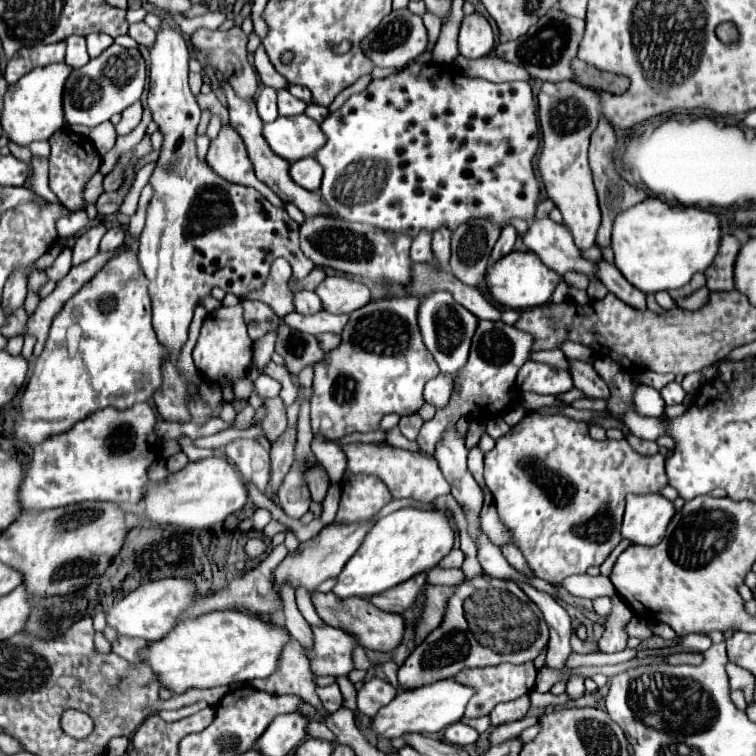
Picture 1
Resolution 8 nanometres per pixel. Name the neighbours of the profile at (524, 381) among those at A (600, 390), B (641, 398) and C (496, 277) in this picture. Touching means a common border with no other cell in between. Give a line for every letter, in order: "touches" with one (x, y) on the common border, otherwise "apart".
A: touches (572, 378)
B: apart
C: apart

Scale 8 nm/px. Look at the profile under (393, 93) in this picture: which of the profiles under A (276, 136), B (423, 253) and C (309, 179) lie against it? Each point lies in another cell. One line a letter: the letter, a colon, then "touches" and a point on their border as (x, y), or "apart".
A: touches (326, 139)
B: touches (421, 232)
C: touches (322, 171)

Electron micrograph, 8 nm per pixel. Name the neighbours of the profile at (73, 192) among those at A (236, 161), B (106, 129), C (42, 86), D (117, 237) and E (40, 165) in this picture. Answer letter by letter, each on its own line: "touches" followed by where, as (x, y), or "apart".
A: apart
B: touches (94, 147)
C: touches (54, 132)
D: apart
E: touches (48, 182)

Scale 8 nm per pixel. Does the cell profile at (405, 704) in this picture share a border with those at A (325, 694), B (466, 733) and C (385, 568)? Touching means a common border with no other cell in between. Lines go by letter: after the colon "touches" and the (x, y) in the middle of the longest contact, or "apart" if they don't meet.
A: apart
B: touches (452, 723)
C: apart

